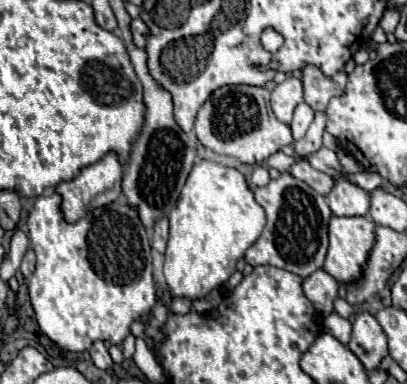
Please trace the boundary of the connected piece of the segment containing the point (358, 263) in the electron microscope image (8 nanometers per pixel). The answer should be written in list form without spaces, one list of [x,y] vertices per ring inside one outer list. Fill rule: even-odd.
[[[331,214],[329,220],[329,250],[325,258],[323,270],[329,272],[340,284],[338,296],[344,298],[346,282],[355,282],[361,276],[361,270],[369,258],[369,250],[375,242],[375,226],[365,216],[335,216]]]

